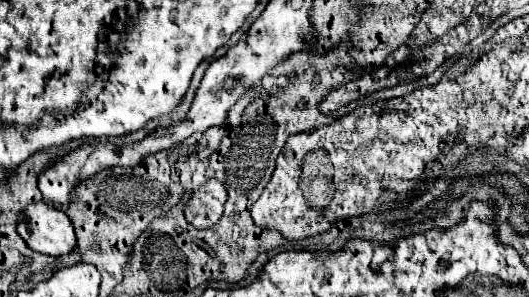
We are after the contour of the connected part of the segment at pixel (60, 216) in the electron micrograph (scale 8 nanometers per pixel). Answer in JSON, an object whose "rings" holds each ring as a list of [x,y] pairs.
{"rings":[[[35,202],[25,208],[25,222],[17,226],[27,246],[47,256],[65,256],[75,250],[77,238],[69,218],[47,202]]]}

